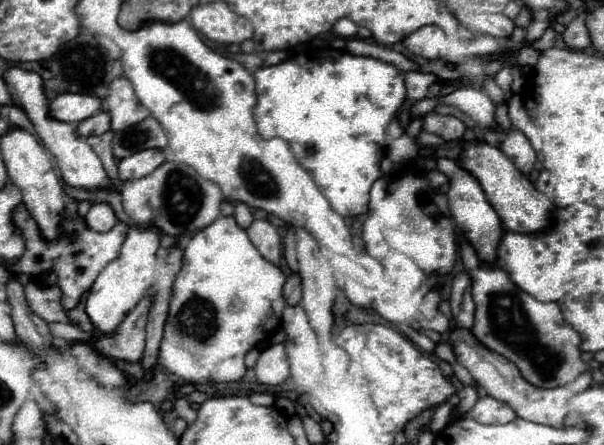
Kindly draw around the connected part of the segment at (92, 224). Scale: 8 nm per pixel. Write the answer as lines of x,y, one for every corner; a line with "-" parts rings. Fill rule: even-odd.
98,203
98,205
90,207
88,215
84,217
84,223
92,231
110,231
116,225
116,217
114,217
114,211
110,205

